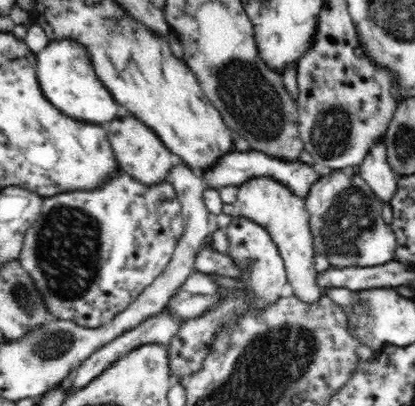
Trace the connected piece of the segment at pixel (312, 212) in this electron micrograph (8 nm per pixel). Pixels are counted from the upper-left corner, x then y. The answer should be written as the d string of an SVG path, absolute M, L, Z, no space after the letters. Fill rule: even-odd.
M332 169L327 176L321 176L305 198L309 211L309 225L313 233L315 254L325 254L331 267L370 267L393 261L396 252L396 234L392 226L381 217L382 202L365 183L359 173L350 170Z

